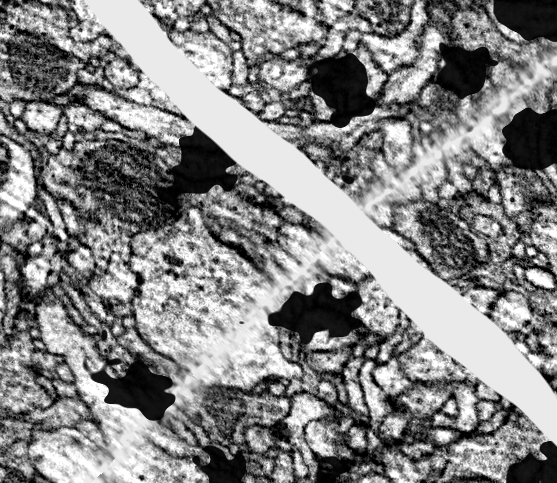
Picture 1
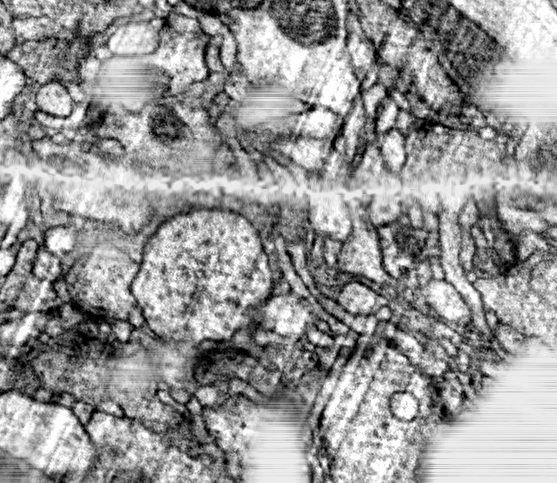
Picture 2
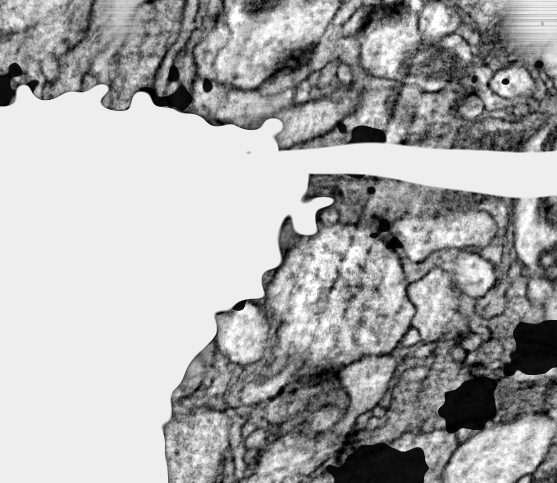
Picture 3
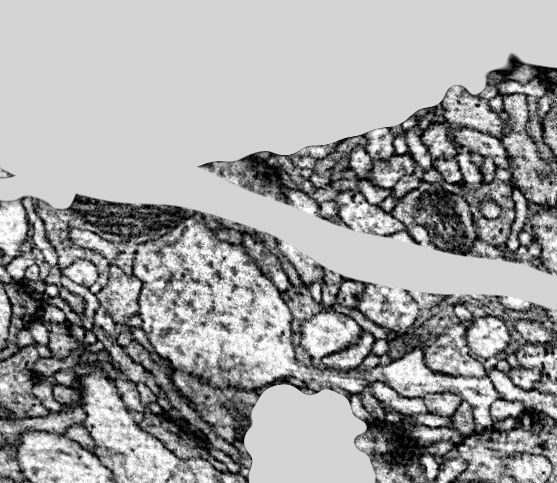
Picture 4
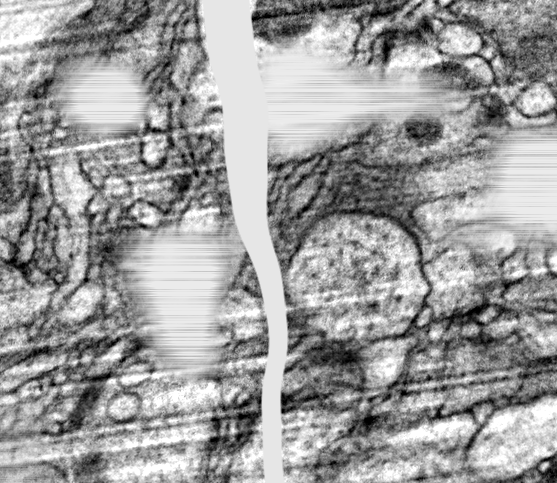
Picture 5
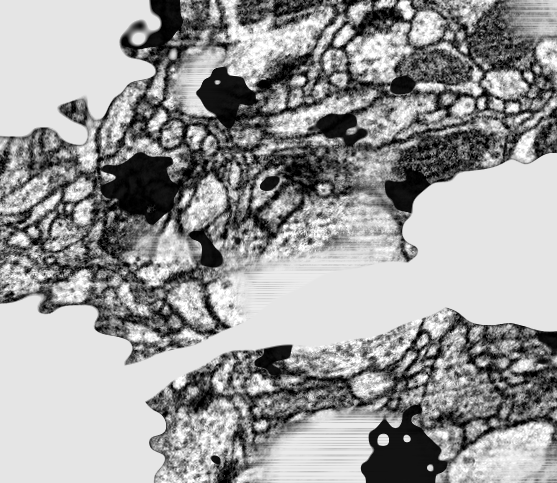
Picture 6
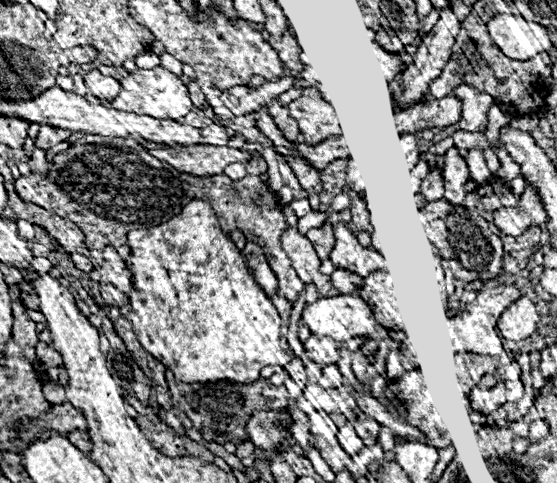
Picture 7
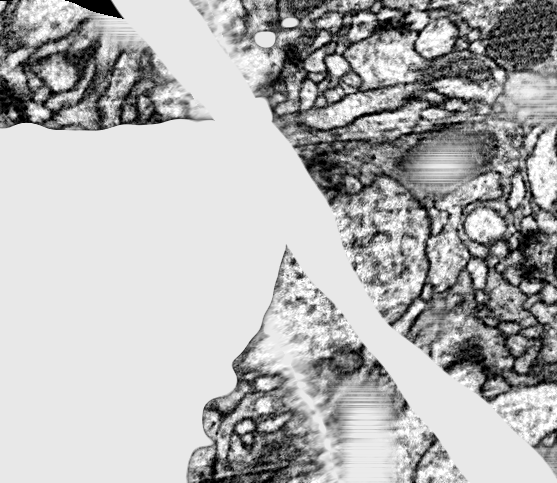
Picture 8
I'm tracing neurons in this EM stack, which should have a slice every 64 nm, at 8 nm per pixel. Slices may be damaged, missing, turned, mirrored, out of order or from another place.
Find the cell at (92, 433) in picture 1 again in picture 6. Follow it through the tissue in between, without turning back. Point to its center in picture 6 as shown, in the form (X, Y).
(478, 428)

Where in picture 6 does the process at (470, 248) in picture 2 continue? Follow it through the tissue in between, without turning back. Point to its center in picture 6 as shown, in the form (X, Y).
(83, 213)

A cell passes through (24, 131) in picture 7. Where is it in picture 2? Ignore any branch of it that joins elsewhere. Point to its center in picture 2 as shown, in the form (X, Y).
(51, 99)

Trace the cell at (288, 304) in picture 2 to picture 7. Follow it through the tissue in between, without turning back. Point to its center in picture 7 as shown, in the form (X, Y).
(347, 317)

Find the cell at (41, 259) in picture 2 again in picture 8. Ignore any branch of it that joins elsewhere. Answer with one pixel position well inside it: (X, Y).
(500, 251)

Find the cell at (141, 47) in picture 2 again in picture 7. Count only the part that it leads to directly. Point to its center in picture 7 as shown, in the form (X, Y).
(98, 85)

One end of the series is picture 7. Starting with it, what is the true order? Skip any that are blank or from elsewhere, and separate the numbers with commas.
7, 1, 4, 8, 6, 3, 5, 2

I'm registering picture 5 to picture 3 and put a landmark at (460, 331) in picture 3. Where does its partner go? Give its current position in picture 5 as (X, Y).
(474, 304)

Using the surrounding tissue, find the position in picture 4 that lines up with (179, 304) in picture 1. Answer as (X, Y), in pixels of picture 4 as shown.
(187, 305)

